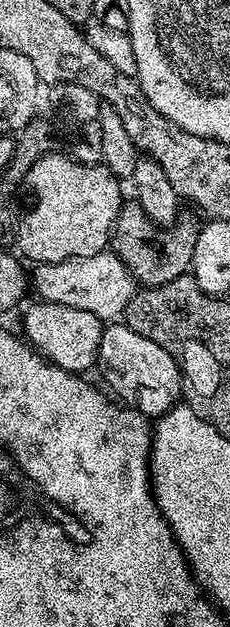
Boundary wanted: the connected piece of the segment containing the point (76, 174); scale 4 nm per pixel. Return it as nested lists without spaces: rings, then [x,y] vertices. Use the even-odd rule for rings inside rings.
[[[51,150],[36,161],[32,170],[28,170],[24,184],[27,189],[30,187],[34,191],[35,196],[30,213],[23,220],[21,217],[16,224],[17,251],[27,261],[34,260],[35,265],[51,264],[64,262],[68,258],[88,258],[88,254],[107,251],[124,197],[122,188],[118,185],[121,184],[119,177],[114,176],[105,164],[80,164],[69,154],[61,156],[57,150]]]

